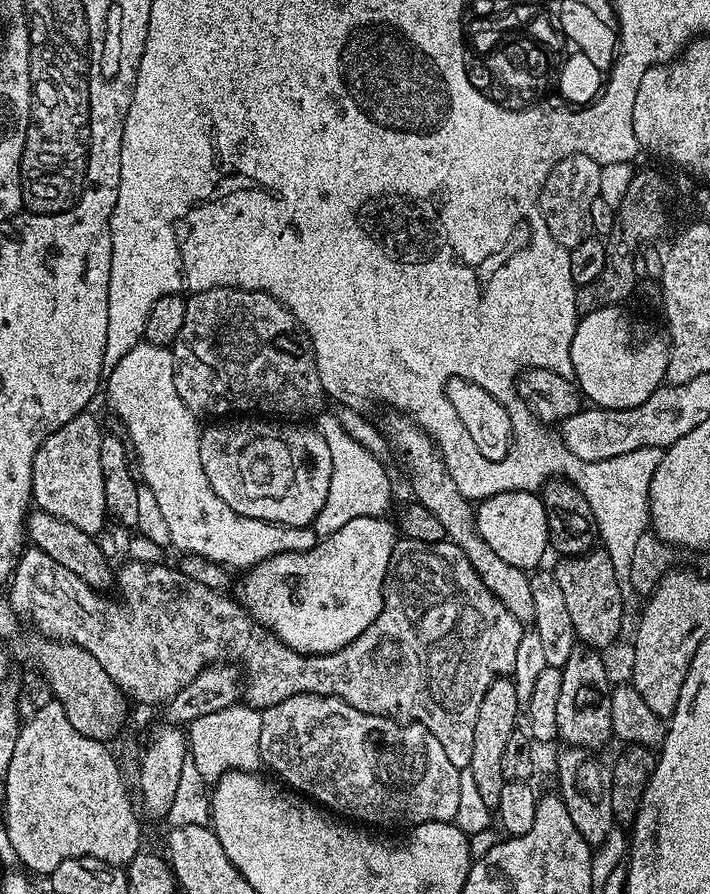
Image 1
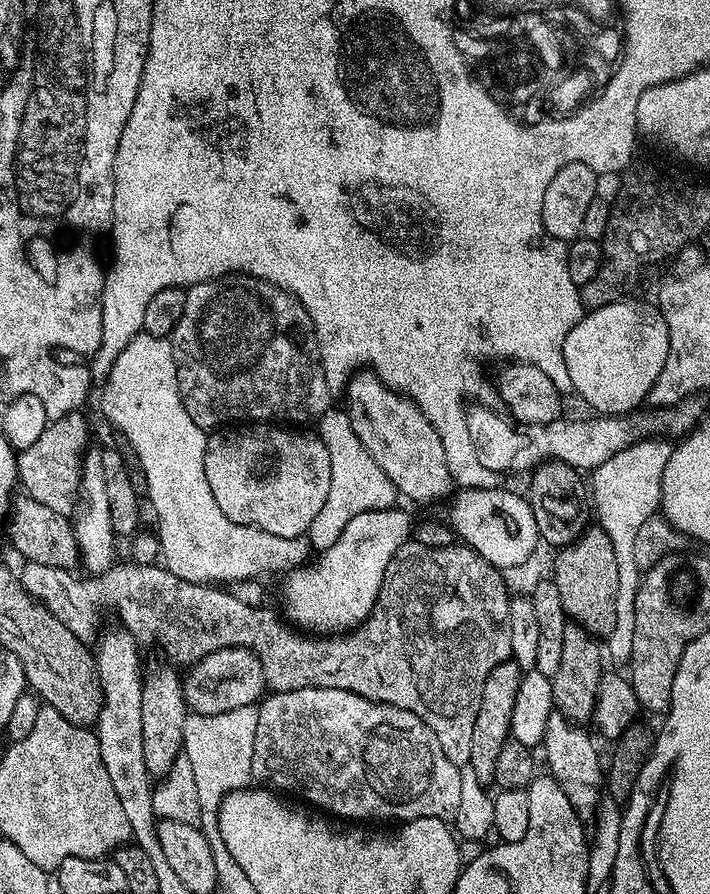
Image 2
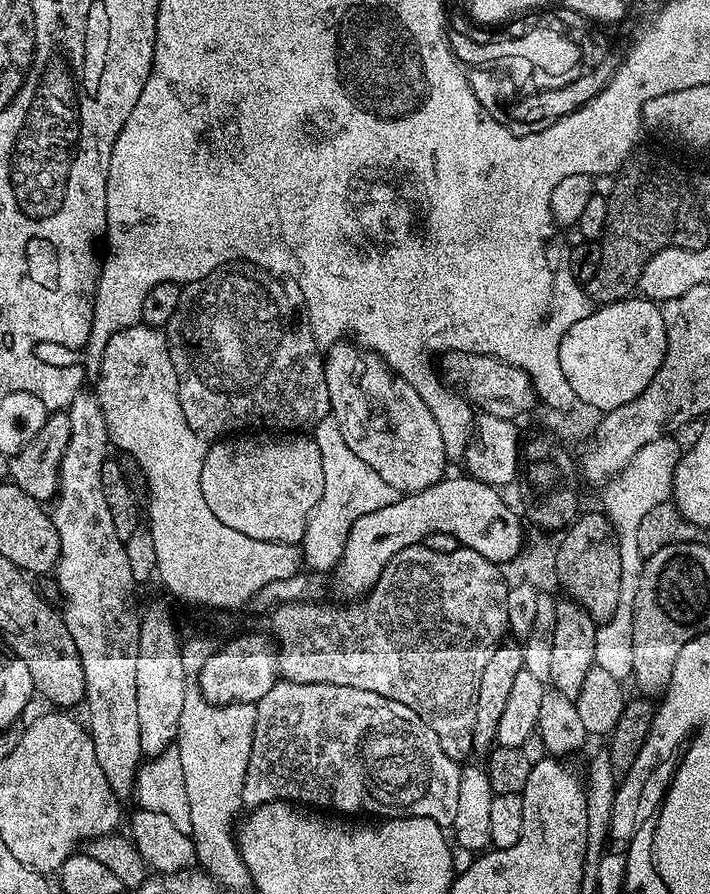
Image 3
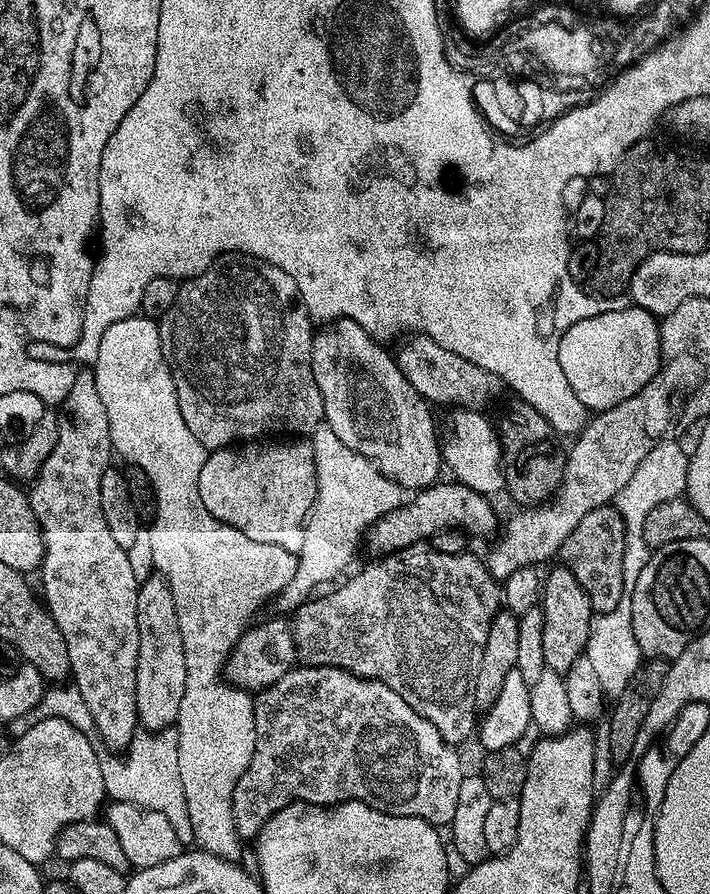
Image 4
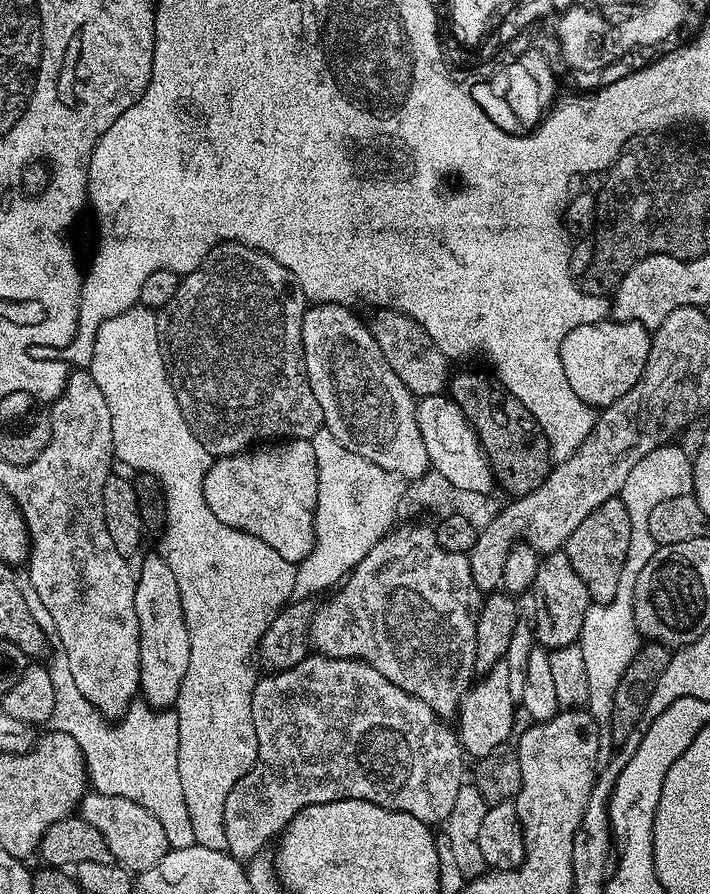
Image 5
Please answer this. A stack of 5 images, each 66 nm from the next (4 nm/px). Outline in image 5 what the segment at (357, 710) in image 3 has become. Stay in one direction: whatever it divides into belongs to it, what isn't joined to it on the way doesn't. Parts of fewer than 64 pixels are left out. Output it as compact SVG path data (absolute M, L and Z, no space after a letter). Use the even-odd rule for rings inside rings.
M308 654L298 666L290 666L281 672L264 674L256 681L256 689L252 692L252 717L254 718L254 734L258 738L258 754L256 761L247 774L242 777L230 790L230 798L226 798L226 814L224 825L226 826L226 842L228 853L235 860L247 862L265 851L264 843L267 840L275 841L283 833L284 828L306 806L325 804L335 800L365 800L374 802L383 808L389 808L395 812L405 812L412 815L416 812L416 772L428 772L428 748L440 748L440 744L452 744L452 739L457 737L453 729L448 729L443 719L436 716L426 702L406 694L390 678L382 678L374 666L370 666L365 660L347 660L346 658L330 658L319 654Z

